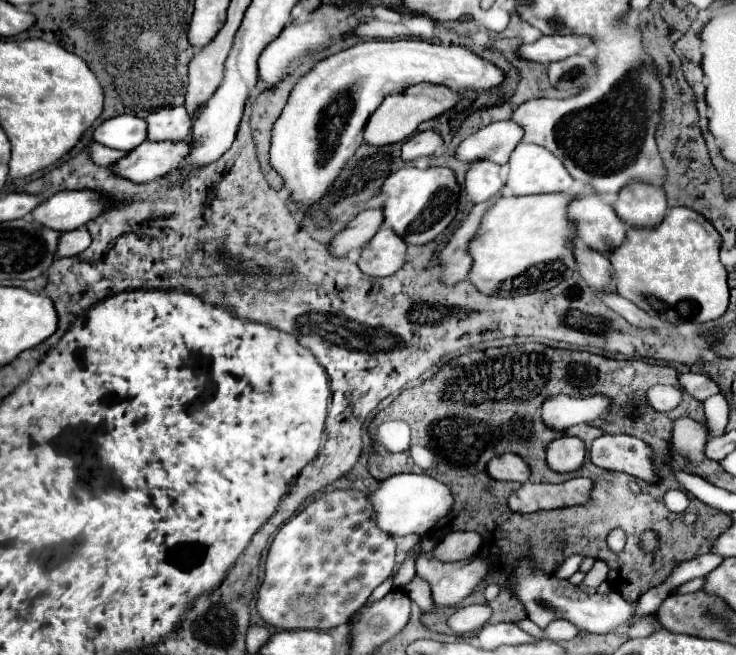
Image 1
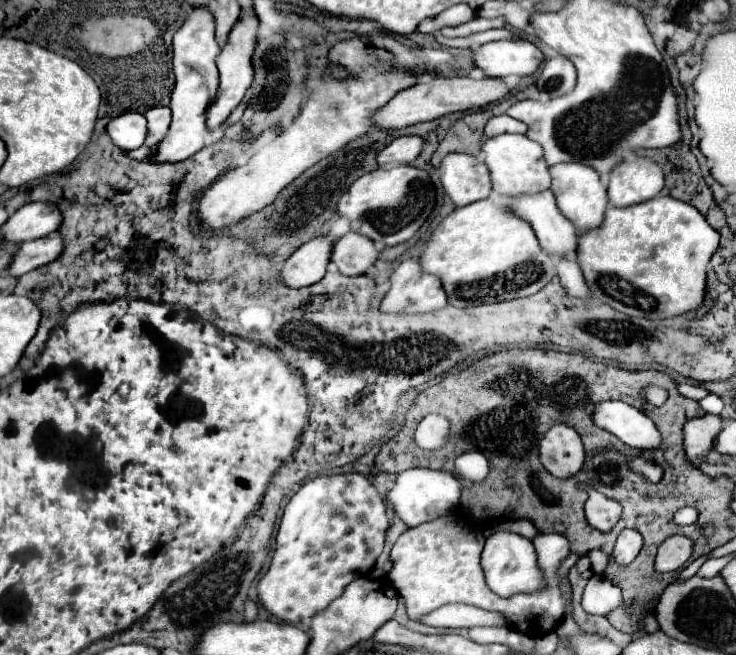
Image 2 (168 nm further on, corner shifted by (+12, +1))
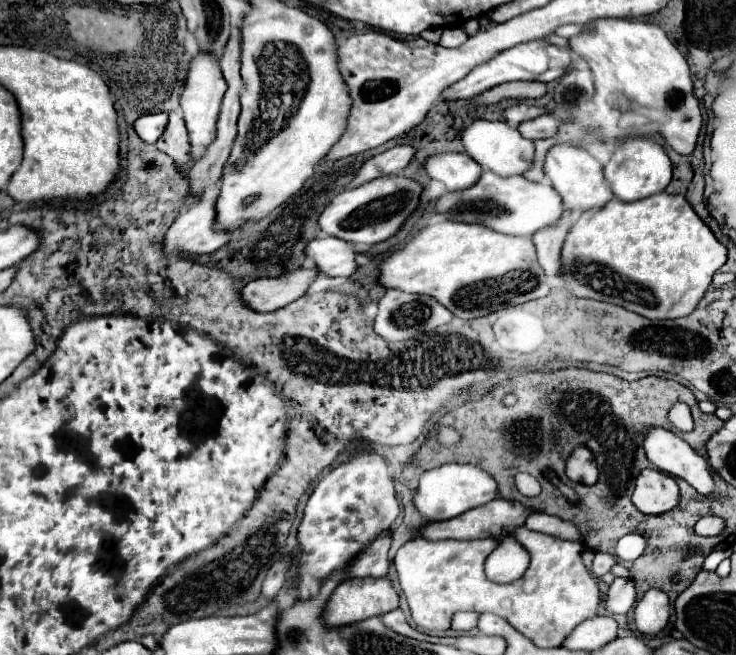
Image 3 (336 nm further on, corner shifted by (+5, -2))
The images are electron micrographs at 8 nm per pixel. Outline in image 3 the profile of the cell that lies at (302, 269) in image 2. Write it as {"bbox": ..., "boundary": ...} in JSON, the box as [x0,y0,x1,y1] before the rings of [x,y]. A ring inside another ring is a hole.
{"bbox":[243,268,317,312],"boundary":[[[295,268],[291,276],[279,280],[253,280],[243,286],[243,300],[257,312],[273,312],[301,298],[309,290],[309,282],[317,276],[315,268]]]}

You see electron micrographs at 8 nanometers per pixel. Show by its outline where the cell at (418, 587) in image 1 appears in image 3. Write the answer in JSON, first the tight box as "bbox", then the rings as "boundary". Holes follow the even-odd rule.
{"bbox":[451,612,479,632],"boundary":[[[457,612],[453,616],[453,620],[451,620],[451,628],[453,630],[467,632],[467,630],[477,628],[477,620],[479,620],[479,614],[477,612]]]}

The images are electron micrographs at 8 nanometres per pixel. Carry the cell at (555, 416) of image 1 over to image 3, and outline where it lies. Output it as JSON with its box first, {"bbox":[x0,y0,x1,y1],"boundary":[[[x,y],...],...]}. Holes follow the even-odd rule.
{"bbox":[643,428,713,496],"boundary":[[[647,428],[647,432],[643,432],[643,450],[653,468],[687,480],[705,496],[713,492],[713,478],[707,470],[707,460],[671,430]]]}

